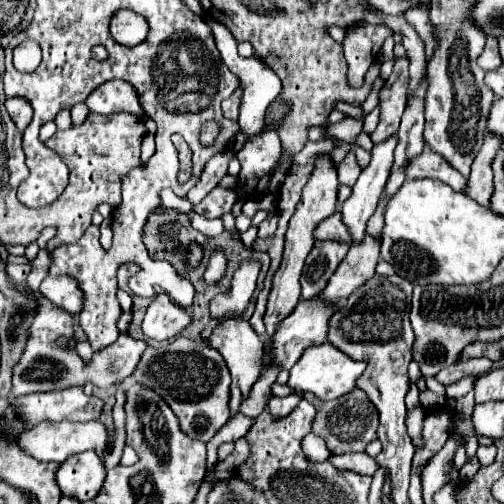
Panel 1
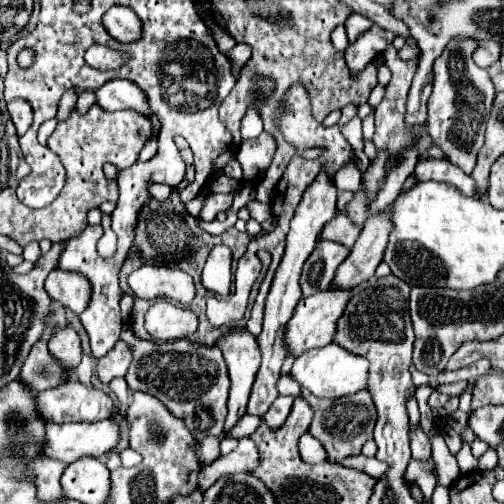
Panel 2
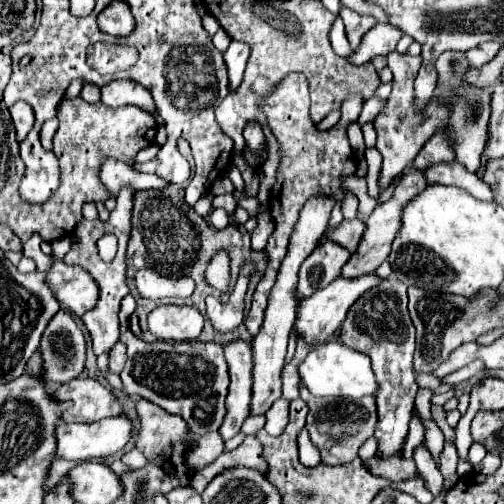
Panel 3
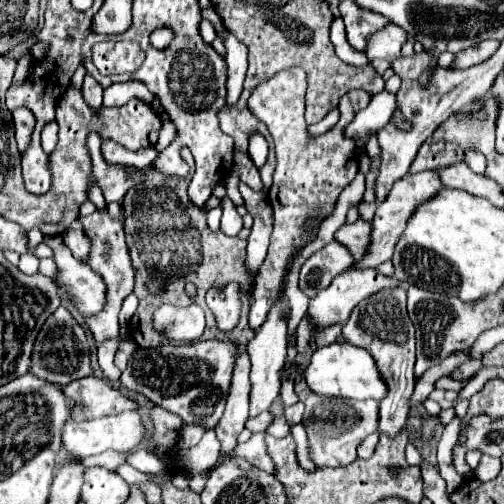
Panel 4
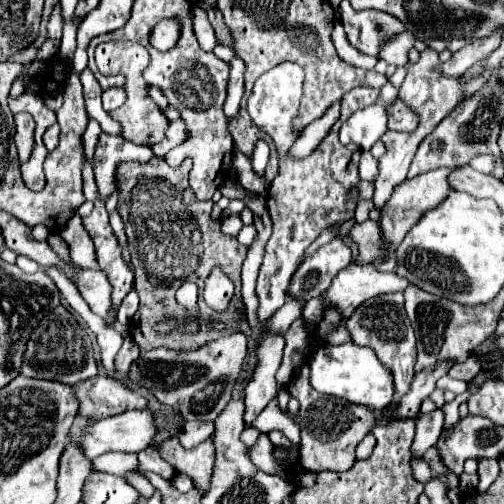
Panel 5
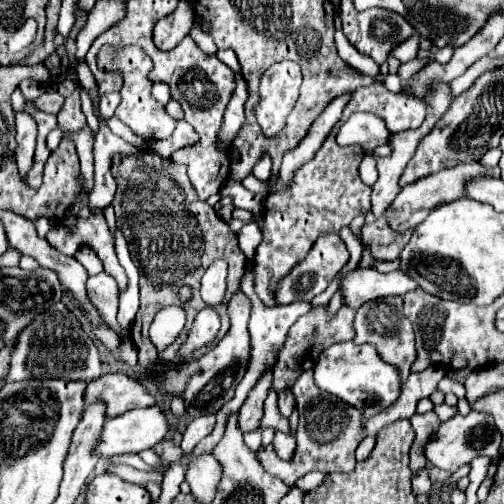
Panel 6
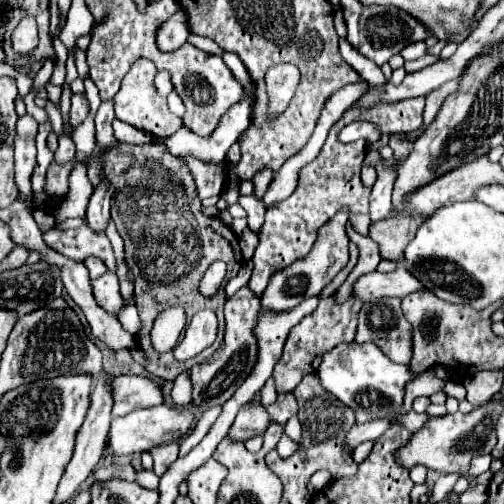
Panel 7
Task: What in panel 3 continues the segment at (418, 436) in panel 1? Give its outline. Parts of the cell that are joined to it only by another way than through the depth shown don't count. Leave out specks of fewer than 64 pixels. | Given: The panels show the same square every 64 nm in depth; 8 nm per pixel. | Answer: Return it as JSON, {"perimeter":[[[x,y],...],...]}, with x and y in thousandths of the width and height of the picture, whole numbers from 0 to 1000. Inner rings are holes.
{"perimeter":[[[829,885],[829,889],[825,889],[825,897],[821,897],[821,917],[825,917],[825,929],[829,929],[833,944],[841,948],[845,964],[849,964],[845,972],[849,972],[861,988],[869,988],[869,984],[881,976],[881,948],[877,948],[873,933],[869,933],[869,925],[865,925],[865,917],[861,917],[861,909],[857,909],[857,901],[849,897],[845,885]]]}

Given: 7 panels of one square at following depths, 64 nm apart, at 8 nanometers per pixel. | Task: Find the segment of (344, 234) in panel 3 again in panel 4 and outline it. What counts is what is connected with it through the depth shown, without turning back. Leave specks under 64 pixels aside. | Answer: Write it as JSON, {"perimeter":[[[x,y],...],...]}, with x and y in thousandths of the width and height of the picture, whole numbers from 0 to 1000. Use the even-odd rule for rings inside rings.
{"perimeter":[[[710,433],[702,444],[683,444],[667,460],[663,472],[698,500],[702,520],[714,520],[726,508],[730,488],[738,480],[738,444],[718,437],[718,433]]]}

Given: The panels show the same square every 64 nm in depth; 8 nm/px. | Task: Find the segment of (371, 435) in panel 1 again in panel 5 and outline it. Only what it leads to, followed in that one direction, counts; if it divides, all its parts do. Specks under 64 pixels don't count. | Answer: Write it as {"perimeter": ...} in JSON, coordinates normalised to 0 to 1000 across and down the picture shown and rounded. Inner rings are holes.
{"perimeter":[[[603,726],[571,762],[571,778],[595,798],[595,893],[591,893],[591,917],[595,929],[583,929],[591,940],[595,933],[627,933],[643,937],[655,929],[655,917],[671,917],[671,937],[687,937],[706,917],[702,893],[718,877],[718,869],[738,857],[746,845],[750,821],[730,817],[730,810],[714,810],[706,802],[671,802],[663,786],[647,786],[639,778],[627,778],[615,762],[615,730]]]}

